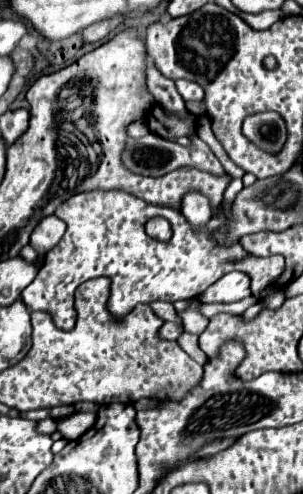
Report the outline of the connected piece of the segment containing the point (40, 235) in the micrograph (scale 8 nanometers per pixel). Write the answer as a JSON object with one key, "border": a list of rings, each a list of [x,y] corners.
{"border":[[[56,215],[44,217],[44,221],[40,221],[38,227],[34,229],[34,233],[30,237],[30,245],[34,245],[34,249],[40,255],[44,255],[62,239],[64,231],[66,231],[66,223],[62,223]]]}

